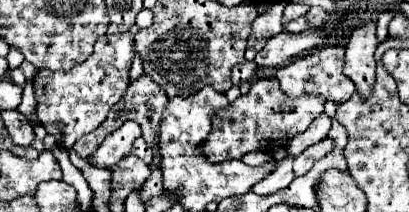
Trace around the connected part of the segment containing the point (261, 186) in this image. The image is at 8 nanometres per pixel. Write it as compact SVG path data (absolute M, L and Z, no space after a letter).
M283 155L283 157L275 157L275 171L271 171L267 177L263 177L261 181L257 181L251 191L257 195L271 195L279 189L285 189L293 179L293 157L291 155Z

